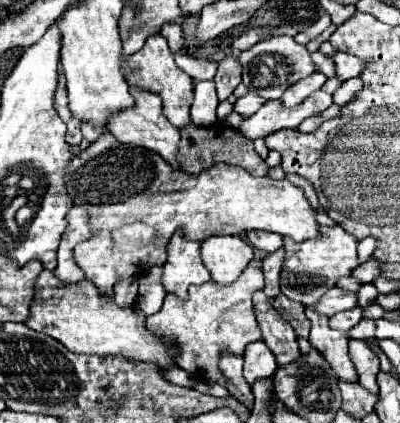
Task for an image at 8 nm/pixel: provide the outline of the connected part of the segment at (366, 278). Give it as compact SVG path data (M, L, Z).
M369 259L365 265L359 265L357 269L353 269L351 277L355 277L359 283L371 283L373 279L379 277L379 261Z

